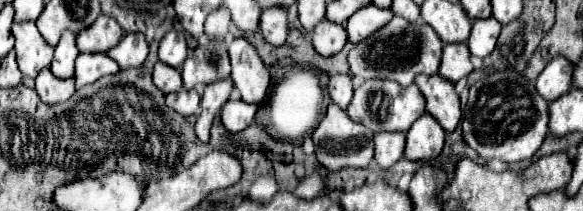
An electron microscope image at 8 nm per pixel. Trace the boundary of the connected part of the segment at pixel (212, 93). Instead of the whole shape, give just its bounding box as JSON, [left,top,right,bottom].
[196,80,234,142]

